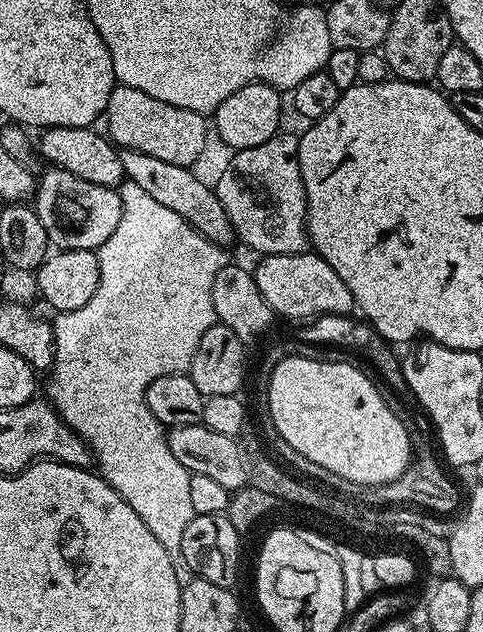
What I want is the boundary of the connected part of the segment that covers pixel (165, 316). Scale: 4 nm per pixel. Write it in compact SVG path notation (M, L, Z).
M127 187L122 190L122 195L121 223L117 223L117 231L113 231L113 235L109 235L109 239L105 239L105 243L97 250L101 279L97 283L97 291L93 291L93 299L89 299L89 303L85 303L85 307L77 307L77 311L54 314L51 330L55 336L55 363L49 370L51 382L47 385L48 394L46 393L46 396L61 415L63 422L73 431L77 431L77 435L81 435L81 439L87 441L87 446L91 448L91 453L95 456L95 465L99 476L104 477L115 488L117 495L121 495L121 499L125 499L125 503L129 503L129 507L133 507L133 511L137 511L137 515L141 515L141 523L145 523L145 527L149 527L149 531L153 531L153 535L157 535L157 539L161 539L166 545L172 545L174 550L179 550L181 538L185 535L185 527L189 527L189 523L196 514L196 502L192 493L193 477L185 467L181 467L181 463L177 461L173 451L169 451L165 426L156 419L153 411L147 405L147 388L165 375L187 373L198 344L201 343L202 335L211 325L216 323L217 318L211 292L213 291L213 279L217 275L217 271L225 264L224 250L220 246L214 245L212 241L208 241L206 237L202 237L191 224L185 219L181 219L181 215L177 215L177 211L169 211L169 207L157 203L157 199L152 199L145 191Z

